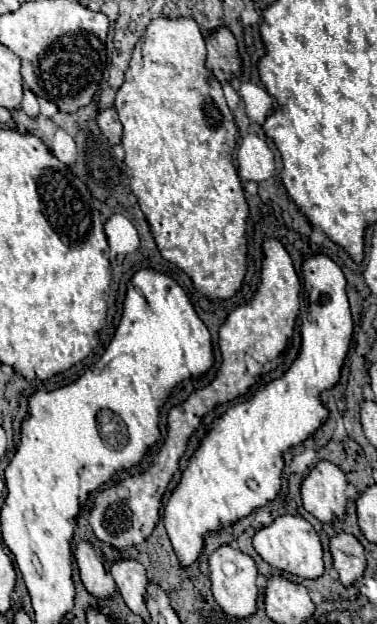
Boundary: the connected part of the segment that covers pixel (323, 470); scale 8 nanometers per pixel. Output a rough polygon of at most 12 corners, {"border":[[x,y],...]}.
{"border":[[319,461],[301,483],[303,507],[321,523],[345,515],[347,479]]}

